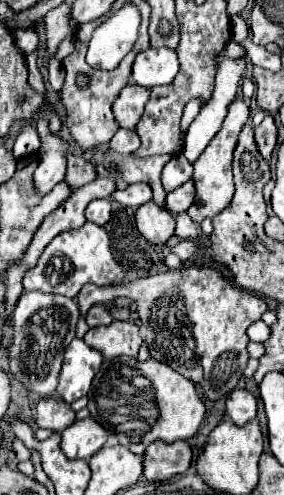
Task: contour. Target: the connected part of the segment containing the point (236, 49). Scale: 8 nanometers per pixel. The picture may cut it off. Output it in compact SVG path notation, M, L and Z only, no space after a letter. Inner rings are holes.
M231 40L231 42L227 44L227 48L223 48L223 52L221 52L219 56L215 56L215 66L219 66L223 58L231 58L231 60L239 60L239 58L243 58L243 56L245 56L245 48L243 48L243 46L239 44L239 42Z

